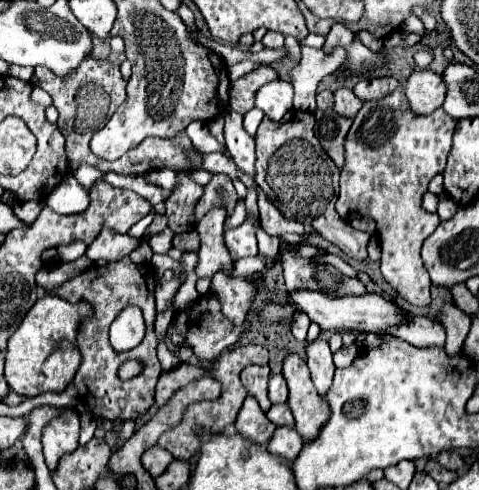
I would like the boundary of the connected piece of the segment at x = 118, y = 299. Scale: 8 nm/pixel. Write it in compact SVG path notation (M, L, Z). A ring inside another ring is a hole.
M125 256L119 262L111 262L105 268L91 266L79 276L67 280L65 284L47 290L49 294L61 296L67 302L87 302L93 306L93 314L87 316L79 330L77 330L77 346L81 352L81 366L73 378L73 384L79 388L81 400L91 406L93 414L97 418L107 418L107 420L137 420L141 418L155 402L155 384L161 374L161 364L157 360L157 338L153 332L153 322L155 322L155 272L149 264L133 264L129 256ZM125 306L139 306L143 310L145 322L147 322L147 336L143 342L129 350L129 352L115 352L109 344L109 326L115 320L115 316L125 308ZM129 358L139 358L145 364L145 370L131 378L131 380L119 380L117 378L117 368L129 360Z

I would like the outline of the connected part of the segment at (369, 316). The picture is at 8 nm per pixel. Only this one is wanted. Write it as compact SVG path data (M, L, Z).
M295 290L287 294L287 302L295 306L295 310L309 316L311 322L321 326L321 330L359 330L359 332L377 332L385 330L403 320L403 310L397 304L387 302L379 294L363 294L363 296L327 296L323 292L313 290Z

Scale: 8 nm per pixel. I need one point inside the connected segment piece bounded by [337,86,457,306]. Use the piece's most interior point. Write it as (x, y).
(391, 154)

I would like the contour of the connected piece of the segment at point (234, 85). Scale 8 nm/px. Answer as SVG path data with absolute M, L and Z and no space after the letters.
M259 66L255 70L241 76L239 80L231 82L229 88L229 106L239 112L239 114L247 114L253 106L255 106L255 92L257 88L261 88L263 84L271 82L277 78L277 72L269 66Z

